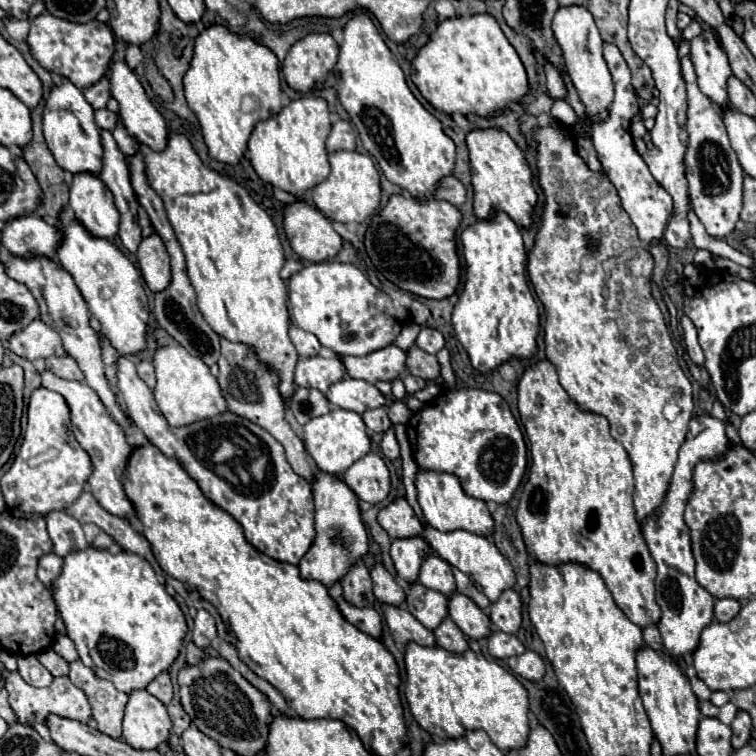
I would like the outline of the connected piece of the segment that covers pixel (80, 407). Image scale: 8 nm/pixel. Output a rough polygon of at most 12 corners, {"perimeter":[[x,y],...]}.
{"perimeter":[[41,374],[65,396],[73,434],[93,462],[91,494],[113,516],[133,518],[123,474],[125,432],[83,382]]}

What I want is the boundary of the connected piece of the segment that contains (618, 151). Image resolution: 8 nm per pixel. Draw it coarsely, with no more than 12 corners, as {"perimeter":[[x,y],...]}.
{"perimeter":[[603,46],[615,100],[593,124],[603,172],[639,238],[663,238],[671,196],[633,146],[629,66]]}

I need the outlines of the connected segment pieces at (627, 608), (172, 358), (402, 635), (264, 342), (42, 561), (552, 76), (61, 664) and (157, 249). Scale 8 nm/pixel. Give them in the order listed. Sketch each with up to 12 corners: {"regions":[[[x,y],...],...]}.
{"regions":[[[555,366],[527,368],[531,560],[595,570],[639,628],[661,618],[633,470]],[[183,346],[155,352],[155,400],[181,428],[227,412],[209,366]],[[383,606],[393,638],[435,646],[435,636],[405,606]],[[183,134],[137,146],[205,322],[289,402],[285,256],[243,186]],[[55,552],[41,556],[37,576],[47,588],[59,576],[63,558]],[[543,60],[545,86],[553,100],[565,100],[563,74]],[[51,648],[37,658],[53,676],[67,676],[69,664]],[[159,234],[137,250],[141,274],[151,292],[171,282],[169,254]]]}

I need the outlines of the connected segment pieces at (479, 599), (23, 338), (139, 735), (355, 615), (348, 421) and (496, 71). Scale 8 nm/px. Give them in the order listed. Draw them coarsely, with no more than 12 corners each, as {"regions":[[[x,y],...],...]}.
{"regions":[[[453,568],[457,592],[469,596],[479,608],[489,600],[473,586],[471,578]],[[41,320],[13,334],[9,350],[25,360],[67,354]],[[145,688],[125,706],[123,738],[155,750],[169,738],[167,708]],[[341,586],[329,588],[341,614],[361,632],[379,638],[383,624],[375,608],[355,608]],[[343,408],[307,422],[317,468],[345,472],[371,450],[363,418]],[[491,14],[441,22],[413,60],[443,114],[497,116],[529,90]]]}

